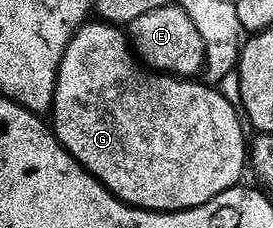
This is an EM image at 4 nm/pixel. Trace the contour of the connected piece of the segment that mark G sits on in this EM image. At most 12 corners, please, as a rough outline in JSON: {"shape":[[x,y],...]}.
{"shape":[[122,27],[65,50],[55,137],[124,204],[188,212],[249,168],[218,87]]}

